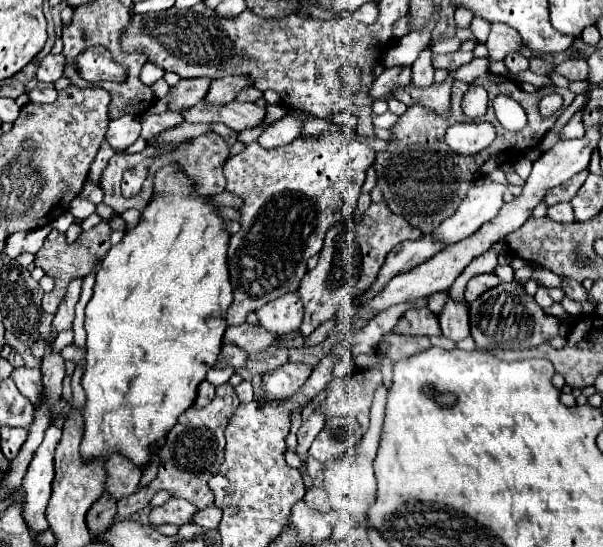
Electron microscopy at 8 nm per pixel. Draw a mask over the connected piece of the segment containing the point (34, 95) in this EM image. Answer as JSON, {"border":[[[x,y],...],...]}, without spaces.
{"border":[[[33,88],[33,90],[27,90],[27,96],[31,102],[53,102],[55,96],[57,96],[57,90],[55,88]]]}

